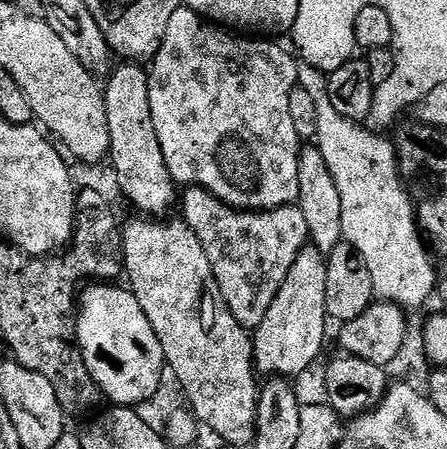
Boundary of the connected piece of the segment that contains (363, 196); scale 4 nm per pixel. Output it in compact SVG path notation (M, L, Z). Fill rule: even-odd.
M298 64L297 84L300 89L311 94L311 99L315 99L315 112L319 114L319 131L315 144L321 150L327 167L331 167L335 187L339 187L339 203L343 203L343 238L355 247L355 251L359 251L363 263L367 263L367 271L371 271L374 298L378 302L388 301L394 296L392 293L408 291L409 277L425 277L429 269L431 273L431 253L419 232L413 198L401 179L394 142L388 136L374 133L372 128L364 124L339 115L328 97L328 83L328 76L315 67Z

